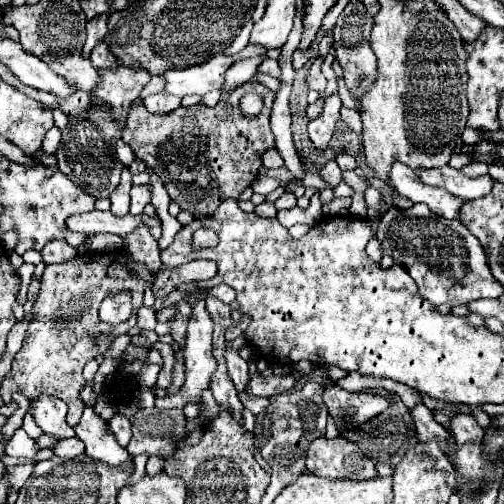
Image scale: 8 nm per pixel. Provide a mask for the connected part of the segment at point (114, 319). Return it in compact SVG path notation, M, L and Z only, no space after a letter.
M118 293L100 305L100 319L108 323L122 323L132 315L130 293Z

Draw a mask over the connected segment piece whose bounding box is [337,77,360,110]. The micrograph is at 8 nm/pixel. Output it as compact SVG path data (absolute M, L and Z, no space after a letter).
M338 77L337 83L338 83L337 91L343 106L351 108L351 109L359 110L360 104L358 103L358 101L352 98L350 92L348 91L348 89L346 89L346 84L343 78Z

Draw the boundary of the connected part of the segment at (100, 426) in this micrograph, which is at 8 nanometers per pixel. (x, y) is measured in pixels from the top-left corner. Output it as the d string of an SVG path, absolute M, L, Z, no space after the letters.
M92 407L84 409L82 419L74 431L76 437L84 441L88 457L96 457L110 467L124 467L132 461L128 451L118 445L114 435L108 431L108 425L94 413Z

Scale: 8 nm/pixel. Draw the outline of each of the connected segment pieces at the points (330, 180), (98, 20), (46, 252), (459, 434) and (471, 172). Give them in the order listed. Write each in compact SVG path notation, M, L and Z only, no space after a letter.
M332 159L332 161L328 161L324 167L320 167L318 175L322 177L322 181L324 181L330 189L334 189L334 187L342 181L342 171L340 171L340 167L336 165L336 161L334 161L334 159Z
M100 15L100 17L94 17L94 19L90 19L88 23L86 23L86 31L88 31L88 37L86 37L86 43L84 43L84 55L88 57L90 55L90 51L92 51L92 47L102 39L102 37L106 37L106 33L108 33L108 19L110 17L104 17L104 15Z
M50 241L42 249L42 261L48 263L58 263L58 261L70 261L76 257L76 249L70 247L66 241Z
M456 415L450 421L450 431L456 443L480 443L484 439L484 429L476 423L472 415Z
M470 163L466 167L460 169L466 177L482 177L488 173L488 165L486 163Z

